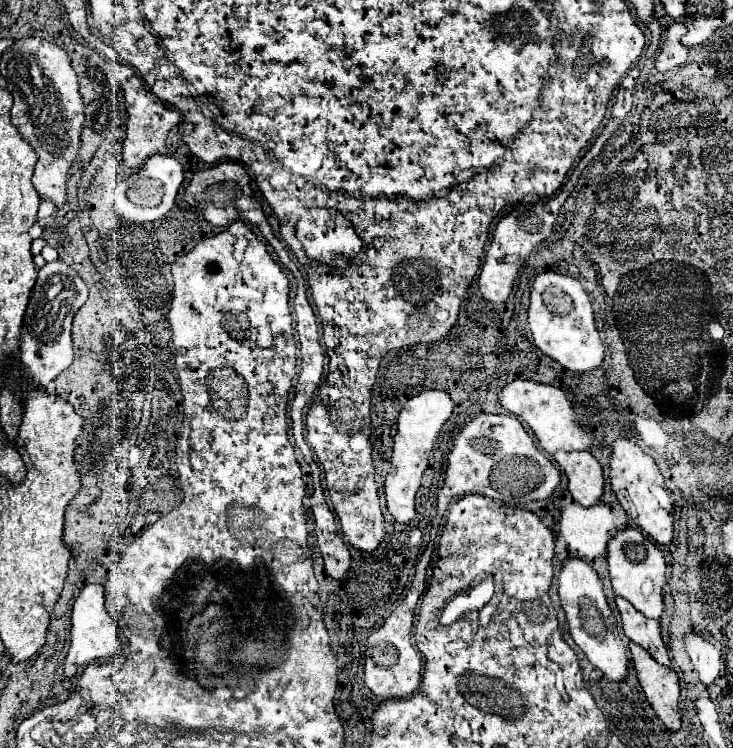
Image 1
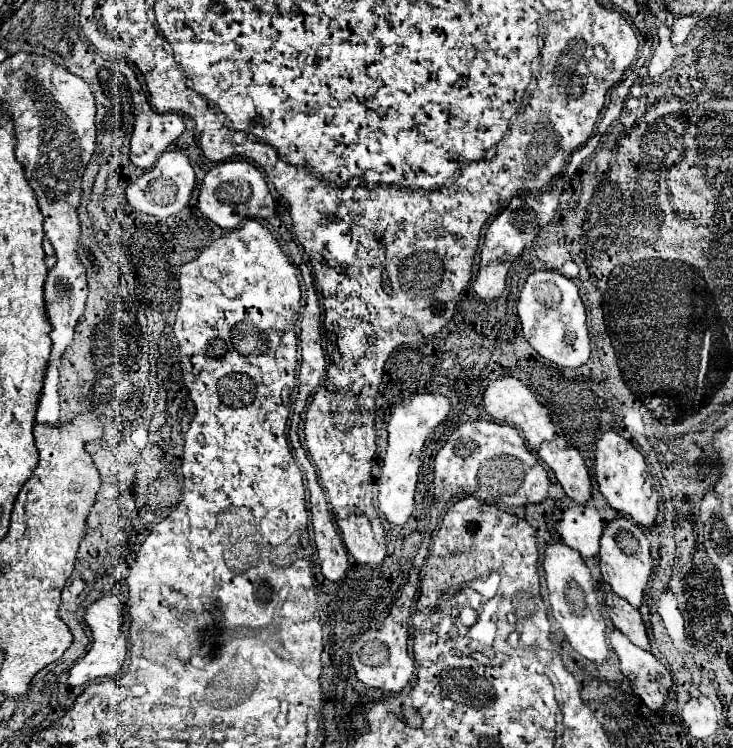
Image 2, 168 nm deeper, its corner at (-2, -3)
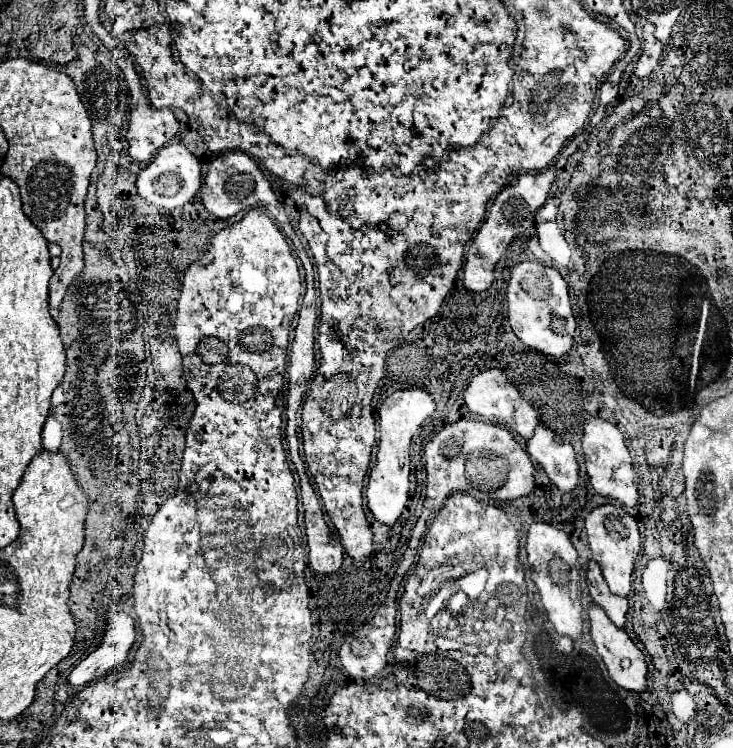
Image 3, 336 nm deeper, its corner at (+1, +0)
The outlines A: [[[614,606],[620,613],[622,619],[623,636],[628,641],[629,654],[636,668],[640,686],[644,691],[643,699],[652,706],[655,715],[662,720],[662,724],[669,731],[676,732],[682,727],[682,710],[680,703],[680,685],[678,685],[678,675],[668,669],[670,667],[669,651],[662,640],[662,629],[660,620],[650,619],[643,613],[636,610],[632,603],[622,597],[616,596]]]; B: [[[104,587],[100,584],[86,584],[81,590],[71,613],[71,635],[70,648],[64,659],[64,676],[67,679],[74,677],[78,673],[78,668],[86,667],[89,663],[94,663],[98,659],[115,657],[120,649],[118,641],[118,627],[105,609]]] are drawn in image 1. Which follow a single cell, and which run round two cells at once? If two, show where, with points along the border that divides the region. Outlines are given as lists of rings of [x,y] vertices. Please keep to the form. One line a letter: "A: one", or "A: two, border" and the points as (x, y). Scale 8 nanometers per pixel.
A: two, border (628, 642), (639, 644), (658, 663), (667, 667)
B: one

